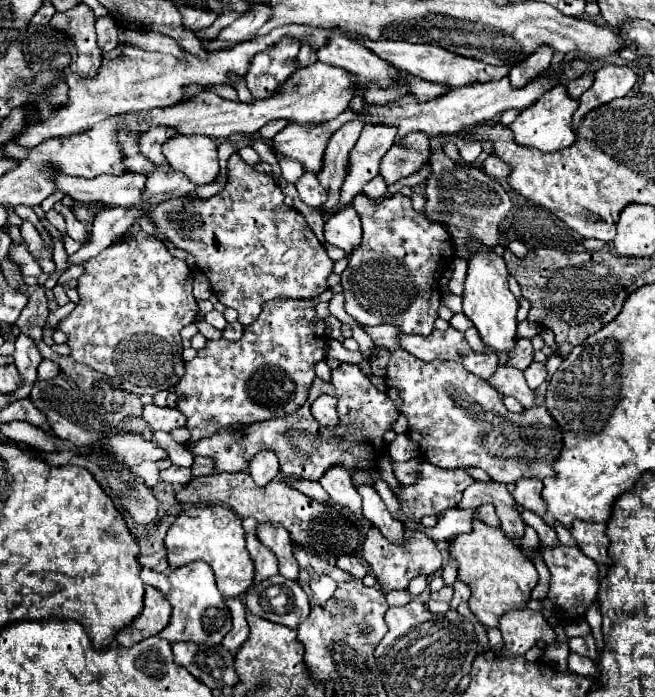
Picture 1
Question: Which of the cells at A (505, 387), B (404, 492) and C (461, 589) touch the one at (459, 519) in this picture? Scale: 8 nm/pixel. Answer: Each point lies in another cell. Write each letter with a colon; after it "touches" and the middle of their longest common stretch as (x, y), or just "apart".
A: apart
B: touches (447, 509)
C: apart

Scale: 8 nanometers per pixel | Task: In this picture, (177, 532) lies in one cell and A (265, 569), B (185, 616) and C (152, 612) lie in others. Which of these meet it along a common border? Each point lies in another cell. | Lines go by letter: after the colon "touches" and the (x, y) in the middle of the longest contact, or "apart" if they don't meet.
A: touches (251, 558)
B: touches (212, 571)
C: apart

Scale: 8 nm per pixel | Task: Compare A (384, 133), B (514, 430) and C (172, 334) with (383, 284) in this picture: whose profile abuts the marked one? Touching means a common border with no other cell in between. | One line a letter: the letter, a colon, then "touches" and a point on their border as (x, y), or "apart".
A: touches (354, 197)
B: touches (386, 323)
C: apart

